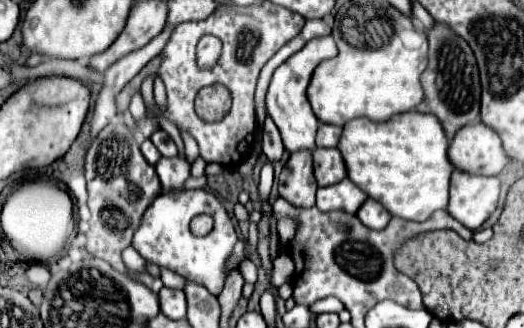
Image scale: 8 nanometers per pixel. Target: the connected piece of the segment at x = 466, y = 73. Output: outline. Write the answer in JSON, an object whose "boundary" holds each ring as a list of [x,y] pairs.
{"boundary":[[[435,24],[433,30],[429,30],[429,66],[421,76],[421,84],[425,90],[425,98],[421,106],[417,106],[417,110],[437,116],[449,140],[453,140],[455,132],[463,126],[481,120],[481,84],[475,56],[469,44],[457,38],[457,34],[453,34],[445,24]]]}

